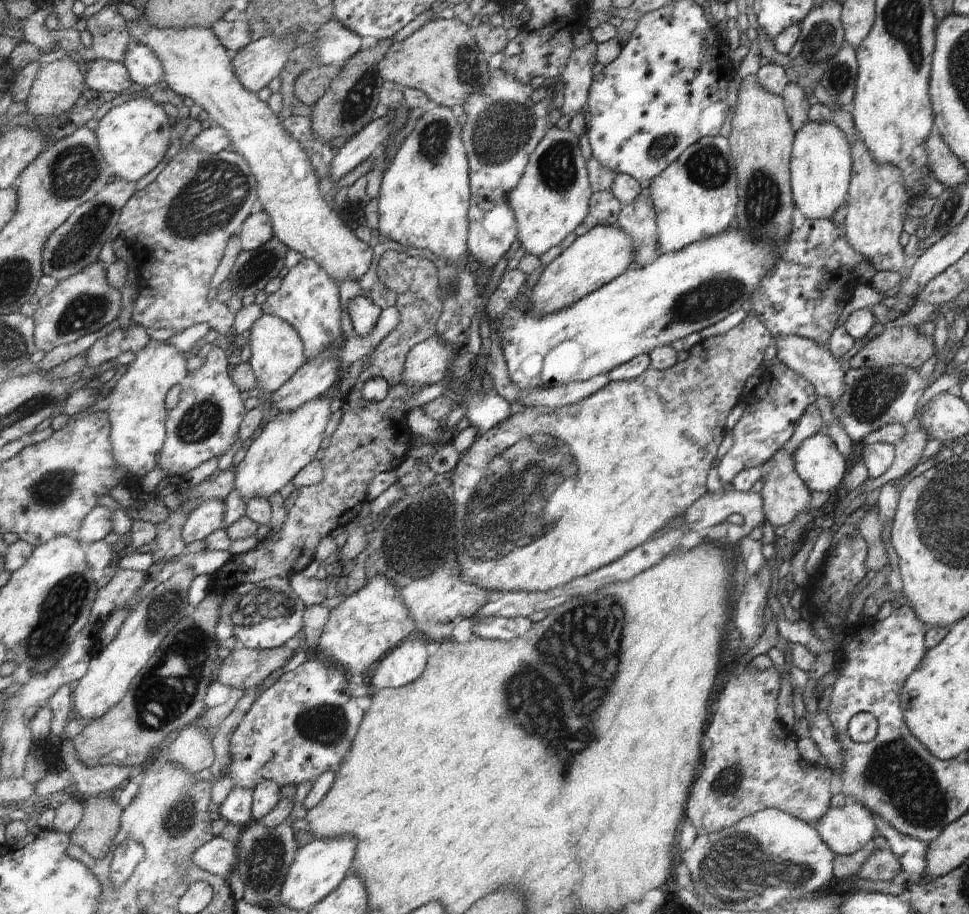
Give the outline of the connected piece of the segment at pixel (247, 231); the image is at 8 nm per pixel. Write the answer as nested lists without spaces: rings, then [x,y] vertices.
[[[258,208],[248,220],[245,220],[244,228],[239,236],[241,248],[251,251],[267,244],[275,237],[271,226],[271,216]]]

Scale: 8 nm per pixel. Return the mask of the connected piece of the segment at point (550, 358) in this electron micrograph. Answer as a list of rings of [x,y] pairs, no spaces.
[[[737,229],[727,230],[727,232],[721,232],[717,236],[709,236],[707,240],[699,240],[696,243],[689,244],[689,247],[683,248],[683,250],[664,252],[662,251],[660,258],[650,266],[645,268],[641,267],[638,270],[629,270],[624,274],[621,274],[616,280],[613,280],[610,284],[599,288],[596,292],[593,292],[587,298],[569,306],[569,308],[563,308],[559,312],[553,312],[553,314],[547,314],[547,316],[535,316],[535,314],[529,314],[531,310],[531,296],[532,290],[529,290],[527,284],[532,281],[533,277],[525,275],[523,270],[507,270],[502,276],[498,287],[490,296],[488,303],[486,304],[486,312],[489,312],[489,323],[497,324],[497,330],[501,334],[500,344],[503,350],[504,358],[508,366],[508,374],[510,380],[519,388],[519,390],[529,390],[529,388],[557,388],[559,386],[567,386],[567,384],[573,384],[573,382],[581,382],[593,379],[599,375],[608,374],[613,372],[617,368],[623,366],[634,360],[635,358],[643,355],[650,355],[655,348],[663,348],[663,346],[673,345],[677,340],[685,339],[692,333],[699,333],[702,329],[712,326],[721,320],[724,320],[725,316],[731,315],[737,309],[741,309],[743,306],[748,307],[748,301],[751,299],[752,291],[757,282],[771,270],[775,268],[775,262],[779,258],[779,254],[782,252],[782,248],[786,240],[780,247],[779,244],[773,244],[773,242],[753,242],[751,238],[747,238],[747,234],[739,232]]]

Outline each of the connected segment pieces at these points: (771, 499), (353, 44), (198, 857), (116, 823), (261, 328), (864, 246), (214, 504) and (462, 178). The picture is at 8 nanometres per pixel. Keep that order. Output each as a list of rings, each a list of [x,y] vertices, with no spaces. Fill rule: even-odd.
[[[783,449],[777,450],[771,458],[769,458],[769,472],[763,476],[763,488],[758,494],[761,496],[761,513],[765,523],[772,525],[776,530],[784,529],[791,520],[797,518],[797,514],[801,512],[812,513],[811,494],[806,489],[805,484],[801,482],[801,478],[795,474],[793,466],[790,462],[791,454]]]
[[[337,20],[327,22],[317,32],[316,67],[345,64],[362,50],[361,46],[363,38],[357,32],[345,28]]]
[[[214,837],[208,844],[196,850],[195,856],[193,856],[193,864],[201,870],[206,870],[229,880],[239,863],[237,854],[238,845],[236,842]]]
[[[95,796],[84,803],[83,820],[71,833],[72,845],[83,848],[95,860],[101,860],[114,850],[124,809],[109,796]]]
[[[275,314],[262,315],[250,332],[248,340],[252,357],[249,362],[255,372],[258,388],[263,392],[262,398],[271,398],[275,392],[278,392],[293,379],[301,366],[307,364],[308,357],[305,353],[303,340],[289,322],[281,320]]]
[[[858,137],[850,146],[850,178],[845,198],[846,214],[842,223],[847,246],[863,256],[875,271],[903,272],[905,258],[898,238],[909,201],[904,190],[899,168],[891,164],[875,164]]]
[[[207,500],[195,512],[191,512],[183,526],[182,538],[186,542],[205,540],[215,530],[223,528],[225,523],[224,500]]]
[[[437,105],[420,117],[386,170],[378,198],[379,234],[401,246],[426,248],[435,256],[445,258],[445,262],[449,260],[455,264],[469,260],[468,214],[472,204],[471,166],[463,140],[463,128],[457,122],[458,112],[459,110]]]

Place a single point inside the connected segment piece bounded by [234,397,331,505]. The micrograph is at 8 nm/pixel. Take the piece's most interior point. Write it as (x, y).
(289, 443)

